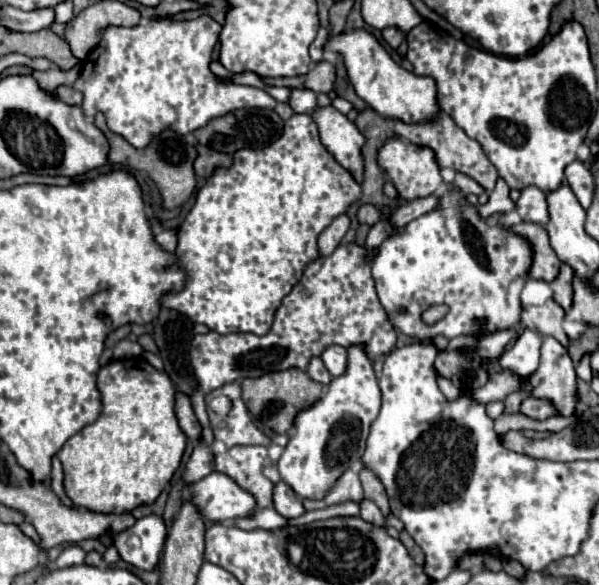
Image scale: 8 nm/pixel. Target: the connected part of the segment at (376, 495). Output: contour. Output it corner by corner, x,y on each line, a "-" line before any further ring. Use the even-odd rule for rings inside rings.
363,468
363,470
359,472
359,478
361,478
361,484
363,484
365,498
373,500
373,502
379,506
379,510
383,512
383,516
387,518
387,516
391,514
391,510
389,510
389,502
387,502
385,488
383,488
383,484
379,482
379,478
377,478
371,470
367,470
367,468

